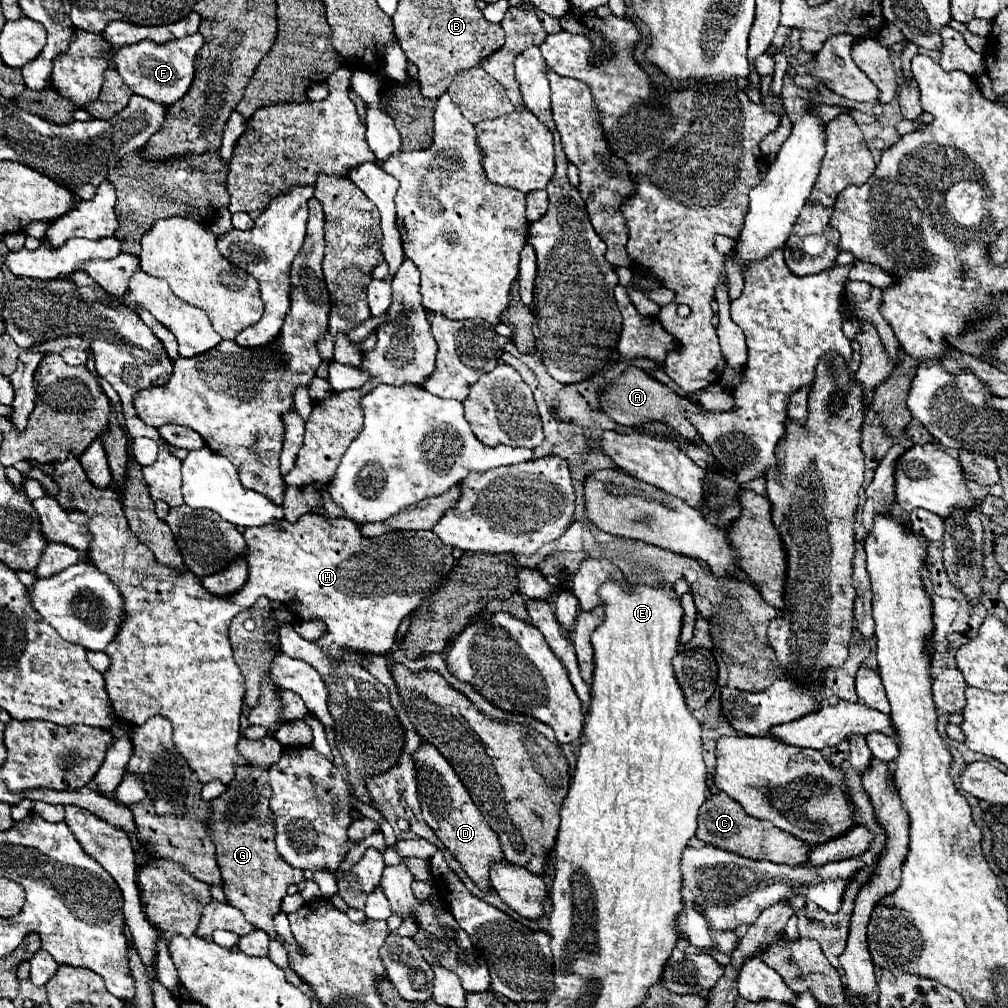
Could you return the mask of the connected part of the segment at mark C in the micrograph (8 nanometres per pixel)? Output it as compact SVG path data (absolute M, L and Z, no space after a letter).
M715 793L703 803L703 807L699 809L699 827L695 837L705 845L713 845L723 851L727 849L741 857L751 857L755 861L785 863L785 865L803 865L807 861L807 851L809 851L809 847L801 839L777 829L769 821L759 821L747 815L741 809L741 805L725 793Z

